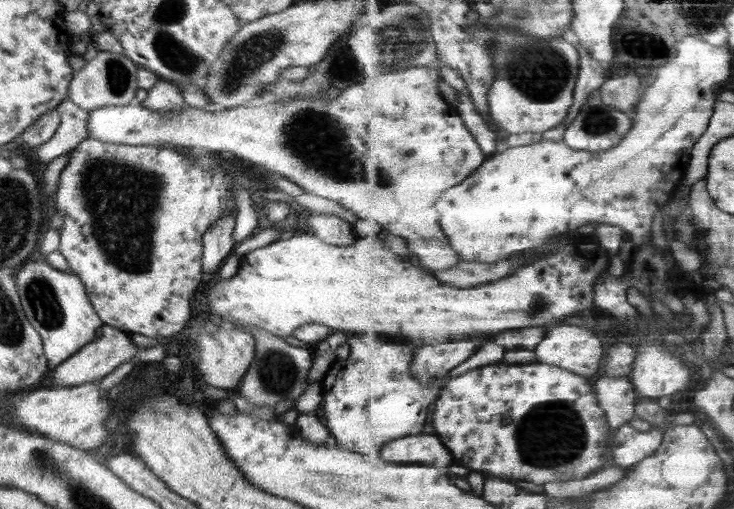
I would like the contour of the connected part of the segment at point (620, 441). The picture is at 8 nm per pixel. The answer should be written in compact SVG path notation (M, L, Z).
M632 423L625 424L610 445L612 464L626 469L637 466L640 461L656 454L664 439L662 428L651 427L648 432L642 432Z

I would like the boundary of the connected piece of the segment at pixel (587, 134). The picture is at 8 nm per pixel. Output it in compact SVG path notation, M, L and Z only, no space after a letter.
M595 91L590 98L588 104L583 106L580 116L576 118L574 124L567 127L563 138L568 146L576 150L588 150L590 152L604 152L604 150L612 150L622 144L622 140L626 139L628 132L635 127L634 116L606 104L602 94Z

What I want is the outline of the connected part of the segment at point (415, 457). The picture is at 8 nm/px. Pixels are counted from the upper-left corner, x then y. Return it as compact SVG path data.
M428 433L396 439L384 445L380 455L388 462L424 462L440 468L450 467L455 460L439 435Z

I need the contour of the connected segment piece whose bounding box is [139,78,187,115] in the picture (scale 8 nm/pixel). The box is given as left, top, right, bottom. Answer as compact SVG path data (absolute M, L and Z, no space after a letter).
M160 78L147 92L147 98L139 104L152 109L152 111L158 111L162 115L176 113L176 111L180 111L180 109L184 109L187 106L181 90L174 82Z

